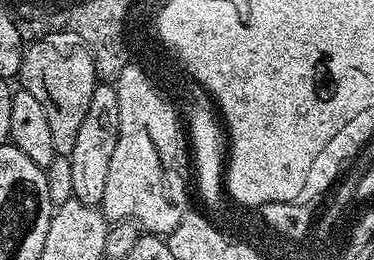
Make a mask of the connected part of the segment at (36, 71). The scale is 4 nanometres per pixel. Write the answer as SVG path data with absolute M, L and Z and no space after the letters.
M71 32L32 39L23 49L17 80L22 88L33 94L33 98L37 98L37 102L41 102L49 118L55 153L70 157L97 83L91 51L83 45L83 39Z

